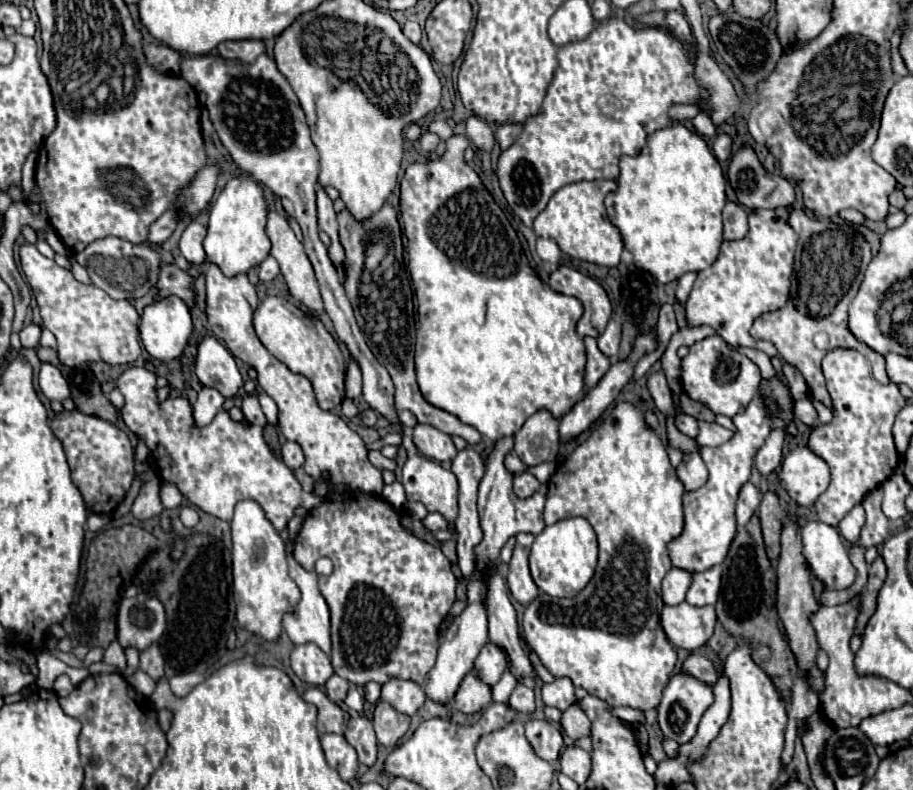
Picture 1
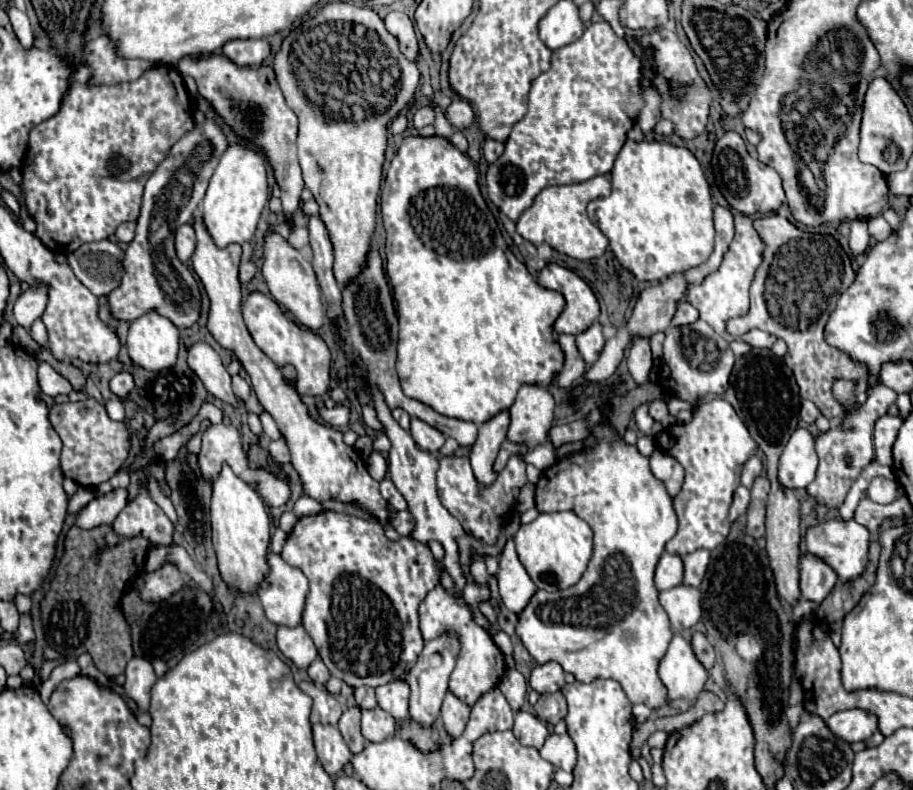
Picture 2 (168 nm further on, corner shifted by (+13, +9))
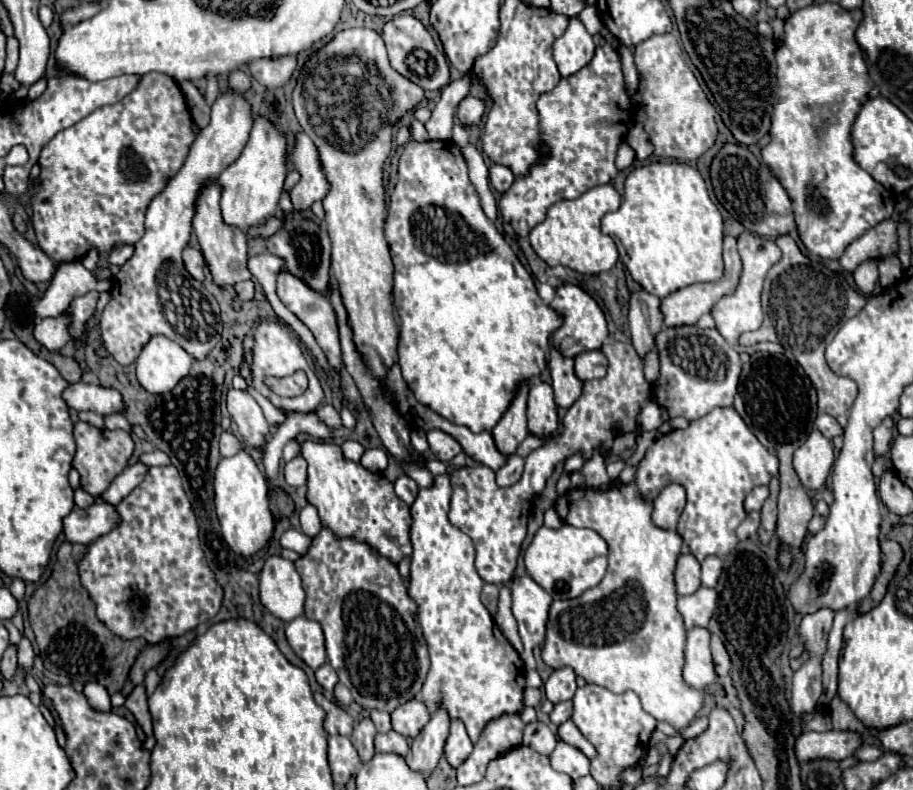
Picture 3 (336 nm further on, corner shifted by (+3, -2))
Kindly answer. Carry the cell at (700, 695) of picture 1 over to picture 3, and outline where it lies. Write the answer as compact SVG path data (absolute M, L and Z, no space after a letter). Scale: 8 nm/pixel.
M706 628L688 630L684 680L694 688L706 688L716 682L716 678L710 654L710 632Z

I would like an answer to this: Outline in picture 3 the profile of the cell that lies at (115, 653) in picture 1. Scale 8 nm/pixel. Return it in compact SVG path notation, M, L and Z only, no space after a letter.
M96 682L86 684L84 696L86 696L86 700L92 704L92 708L94 708L96 712L108 712L108 710L112 708L112 706L110 706L110 696L108 696L106 688L100 686L100 684L96 684Z

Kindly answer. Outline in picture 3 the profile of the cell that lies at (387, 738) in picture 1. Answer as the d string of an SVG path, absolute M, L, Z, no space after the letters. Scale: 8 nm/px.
M390 730L386 734L376 734L374 744L376 744L376 752L390 752L390 754L398 754L402 758L406 758L406 754L410 752L406 738L394 730Z

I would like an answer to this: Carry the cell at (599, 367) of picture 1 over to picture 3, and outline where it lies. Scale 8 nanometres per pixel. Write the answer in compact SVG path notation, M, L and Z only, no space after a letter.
M552 348L548 366L550 366L550 374L552 374L556 404L560 408L570 408L582 392L582 382L574 374L574 360L564 358L558 350Z

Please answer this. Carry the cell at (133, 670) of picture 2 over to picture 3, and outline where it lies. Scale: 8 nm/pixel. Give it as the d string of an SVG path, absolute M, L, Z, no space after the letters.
M136 686L134 692L126 698L126 708L134 714L136 722L142 726L146 736L152 736L152 720L150 720L150 712L148 712L148 702L146 702L146 694L144 694L144 686Z

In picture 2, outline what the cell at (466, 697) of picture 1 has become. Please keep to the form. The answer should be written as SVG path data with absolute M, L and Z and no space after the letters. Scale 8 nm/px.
M446 693L446 699L442 703L442 721L452 737L458 737L468 721L470 705L466 705L460 697L454 697L454 693Z

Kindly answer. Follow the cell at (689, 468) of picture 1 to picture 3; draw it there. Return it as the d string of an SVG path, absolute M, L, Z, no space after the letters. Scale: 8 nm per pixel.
M680 484L666 486L660 496L654 500L652 524L664 530L676 530L678 518L686 506L686 492Z

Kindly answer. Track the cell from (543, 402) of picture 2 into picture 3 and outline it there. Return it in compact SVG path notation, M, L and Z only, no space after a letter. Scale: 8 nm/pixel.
M534 382L528 394L528 430L536 436L548 438L558 428L558 410L554 392L548 382Z

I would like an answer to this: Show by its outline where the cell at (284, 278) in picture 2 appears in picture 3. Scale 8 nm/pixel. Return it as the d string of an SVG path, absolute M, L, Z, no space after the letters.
M280 272L278 274L278 288L276 288L276 294L278 298L282 300L282 304L304 324L310 328L310 332L314 334L316 342L320 344L320 348L324 350L330 366L340 374L342 370L342 352L340 352L340 338L338 338L338 320L336 320L336 312L330 304L330 300L322 294L318 294L316 290L312 290L310 286L306 286L300 278L292 276L292 274L286 274L286 272Z

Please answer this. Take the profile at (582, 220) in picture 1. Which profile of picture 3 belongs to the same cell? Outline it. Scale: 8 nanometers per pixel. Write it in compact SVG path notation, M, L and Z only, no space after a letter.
M612 184L596 186L576 200L560 200L548 208L546 220L532 228L530 244L538 258L542 258L548 266L562 264L584 276L606 272L616 264L618 250L614 240L600 232L600 220L616 208L620 208L620 194L612 188Z

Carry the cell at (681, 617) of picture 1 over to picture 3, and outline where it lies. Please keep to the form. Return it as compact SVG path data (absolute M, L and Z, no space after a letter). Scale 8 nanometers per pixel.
M700 588L690 596L678 598L678 612L684 618L686 630L694 626L708 626L717 608L718 594L714 588Z

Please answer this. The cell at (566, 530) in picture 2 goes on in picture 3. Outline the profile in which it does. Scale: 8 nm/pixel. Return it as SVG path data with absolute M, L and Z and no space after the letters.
M562 524L560 528L542 526L534 540L530 542L524 564L528 574L554 598L578 598L582 592L594 588L606 574L608 566L608 544L606 540L590 528L576 528L570 524Z

